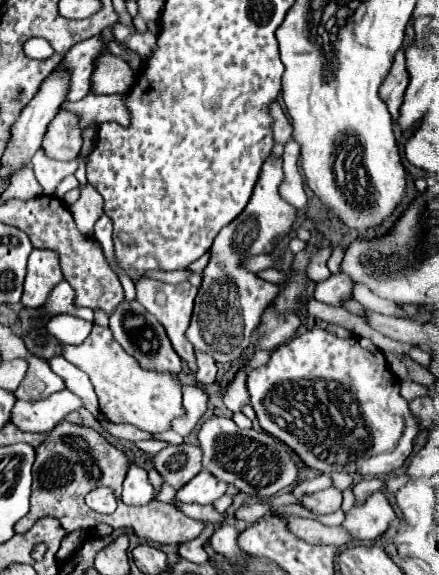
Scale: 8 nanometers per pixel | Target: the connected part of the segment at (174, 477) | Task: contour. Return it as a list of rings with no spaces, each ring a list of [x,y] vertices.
[[[168,446],[152,458],[152,468],[158,470],[166,484],[170,484],[174,490],[180,490],[202,470],[200,460],[202,454],[198,446]]]

